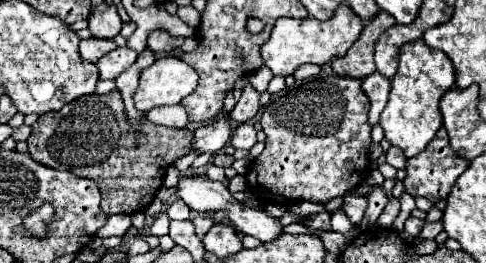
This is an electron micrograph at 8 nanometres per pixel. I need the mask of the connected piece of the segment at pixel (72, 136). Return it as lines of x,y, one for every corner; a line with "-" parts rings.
118,90
104,96
82,96
56,112
42,114
34,122
28,138
28,150
36,162
98,180
102,212
108,216
146,210
162,186
166,166
188,154
190,148
192,132
186,128
178,130
156,124
150,128
150,124
144,122
140,136
136,136
124,120
124,102

